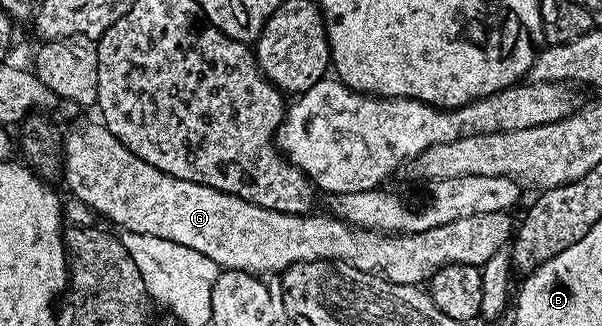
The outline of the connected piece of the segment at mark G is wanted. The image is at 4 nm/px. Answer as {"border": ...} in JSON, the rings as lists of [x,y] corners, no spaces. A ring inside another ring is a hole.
{"border":[[[101,123],[78,125],[70,134],[65,134],[60,146],[60,173],[63,178],[66,176],[66,185],[75,202],[87,205],[95,214],[103,213],[112,224],[119,225],[119,230],[168,239],[172,243],[180,243],[180,247],[192,247],[192,251],[208,255],[208,259],[223,270],[239,269],[255,275],[278,275],[291,265],[305,261],[333,261],[373,273],[392,283],[421,286],[445,265],[483,266],[512,237],[509,212],[472,215],[468,219],[456,219],[456,223],[444,223],[444,227],[432,227],[432,231],[391,235],[375,229],[356,229],[333,215],[314,217],[265,209],[231,193],[221,193],[207,185],[161,173],[156,167],[144,163],[144,159],[132,155],[132,151],[128,151],[128,147],[124,147],[124,143],[120,143],[120,139],[116,139],[116,135],[109,133]]]}

